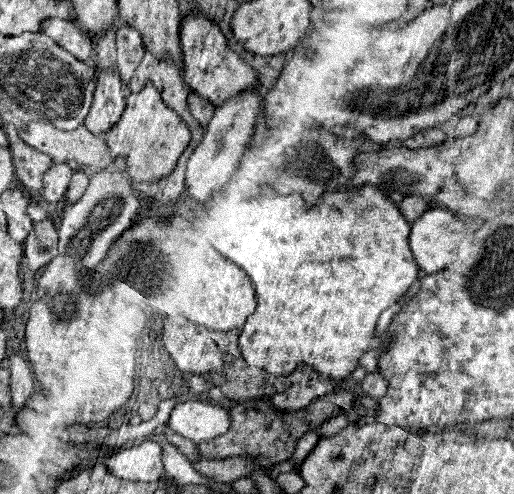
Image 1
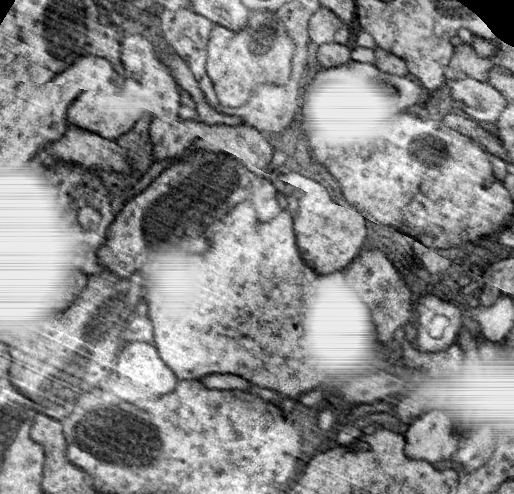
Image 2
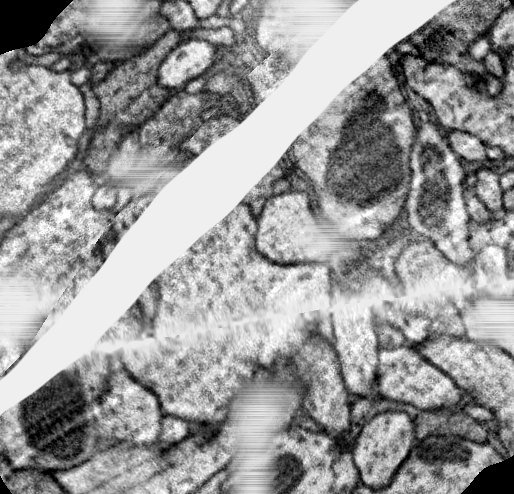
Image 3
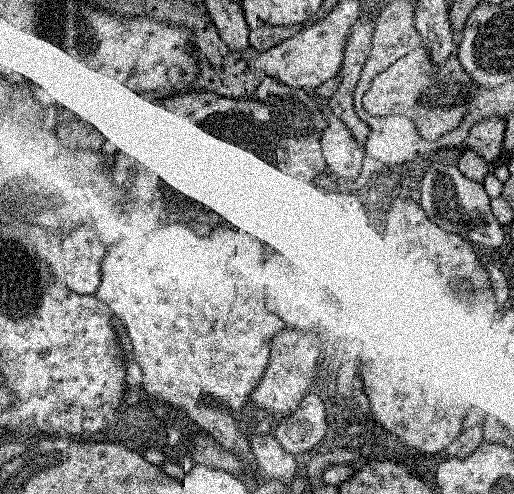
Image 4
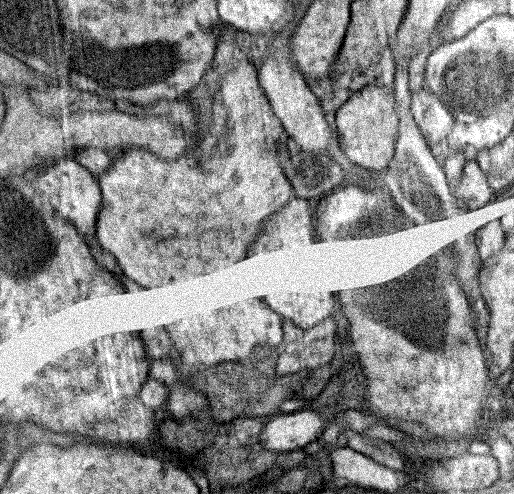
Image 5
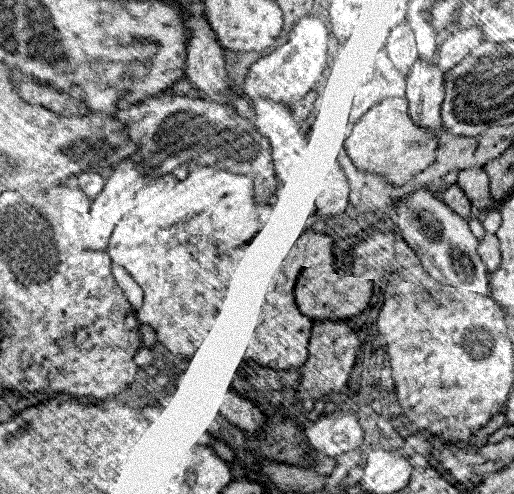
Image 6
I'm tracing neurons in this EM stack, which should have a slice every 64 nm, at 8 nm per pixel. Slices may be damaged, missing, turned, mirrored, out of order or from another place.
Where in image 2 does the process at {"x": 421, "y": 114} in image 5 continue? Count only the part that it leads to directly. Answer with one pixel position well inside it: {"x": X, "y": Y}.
{"x": 219, "y": 3}

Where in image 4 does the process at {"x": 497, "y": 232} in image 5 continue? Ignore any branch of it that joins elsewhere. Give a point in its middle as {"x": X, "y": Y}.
{"x": 502, "y": 210}

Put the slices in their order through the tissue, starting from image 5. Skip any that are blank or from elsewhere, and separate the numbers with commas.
5, 3, 1, 6, 2, 4

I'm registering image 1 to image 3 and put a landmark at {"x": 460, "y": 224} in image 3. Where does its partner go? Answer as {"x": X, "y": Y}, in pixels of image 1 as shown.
{"x": 100, "y": 173}

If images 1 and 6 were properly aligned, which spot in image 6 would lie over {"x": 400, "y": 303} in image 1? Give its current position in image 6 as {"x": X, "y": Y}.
{"x": 123, "y": 279}

